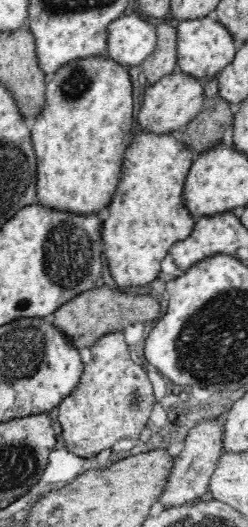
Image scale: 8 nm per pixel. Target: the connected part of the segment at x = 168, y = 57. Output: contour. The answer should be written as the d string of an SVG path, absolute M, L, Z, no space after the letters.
M158 21L158 37L154 51L143 59L141 66L150 84L156 83L166 73L179 69L177 64L177 30Z

